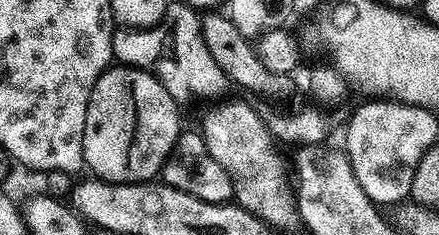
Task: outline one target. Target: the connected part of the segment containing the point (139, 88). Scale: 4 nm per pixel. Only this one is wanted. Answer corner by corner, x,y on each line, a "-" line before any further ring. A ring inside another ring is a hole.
121,65
111,66
96,81
96,85
90,94
88,101
88,113
84,117
84,164
90,167
89,174
91,176
104,179
107,183
149,183
161,172
162,167
166,164
166,158
170,156
174,149
174,142
177,141
180,134
180,126
178,127
178,111
180,105
171,97
164,85
154,75
149,75
147,71
141,71
135,67
123,67

